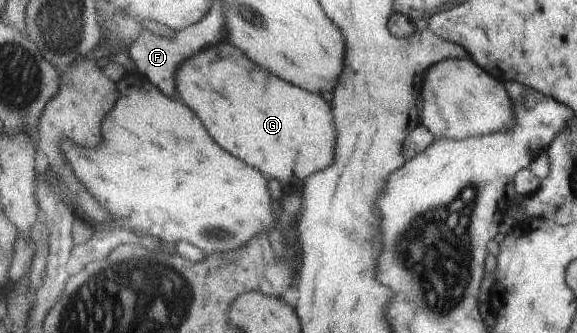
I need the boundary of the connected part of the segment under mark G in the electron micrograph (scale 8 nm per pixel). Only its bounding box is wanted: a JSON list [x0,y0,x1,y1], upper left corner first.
[177,44,337,192]

